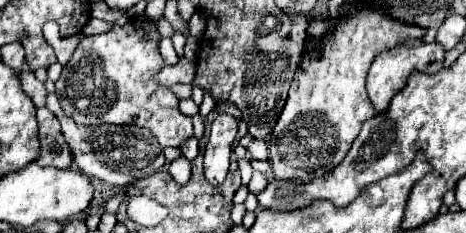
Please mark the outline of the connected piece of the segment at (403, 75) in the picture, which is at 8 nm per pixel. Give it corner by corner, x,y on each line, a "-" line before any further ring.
414,42
414,44
396,44
394,48
382,52
370,66
368,70
368,98
374,104
376,112
386,112
386,108
390,106
390,100
406,86
408,76
418,70
424,74
438,74
442,70
442,62
444,62
444,48
434,42
434,44
424,44
424,42

